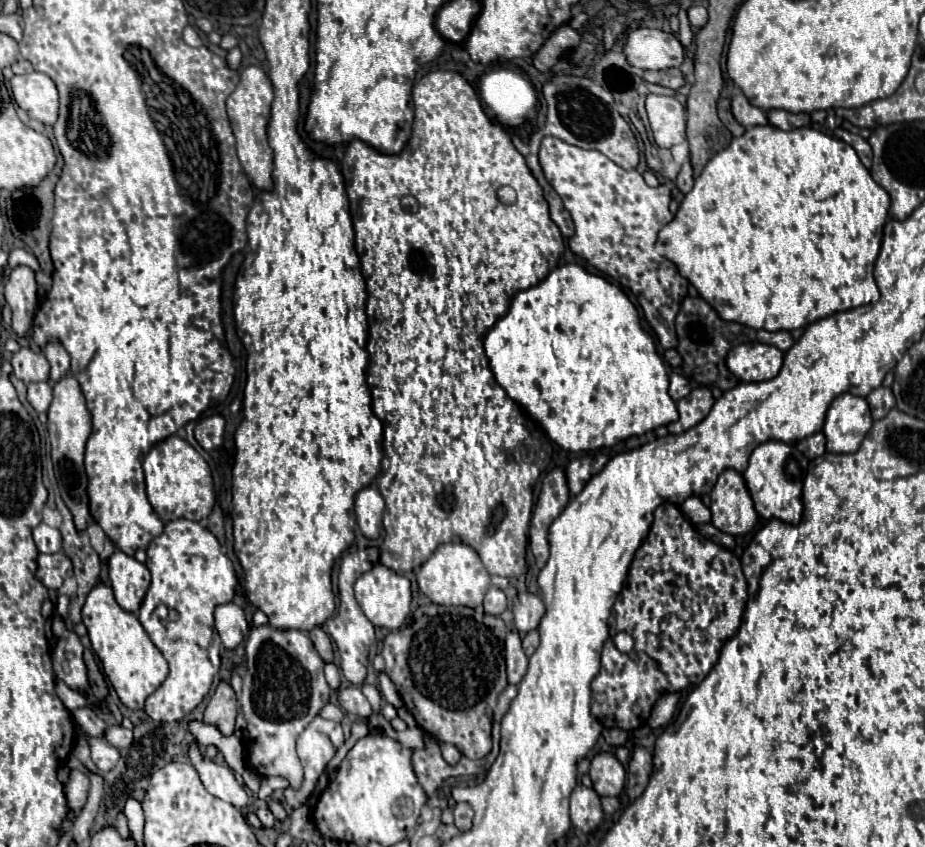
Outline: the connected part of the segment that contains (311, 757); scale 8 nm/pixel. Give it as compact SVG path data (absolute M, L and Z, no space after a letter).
M316 716L298 738L298 758L304 766L304 784L300 790L284 790L284 802L290 808L300 808L312 794L326 764L344 744L342 726L338 722Z

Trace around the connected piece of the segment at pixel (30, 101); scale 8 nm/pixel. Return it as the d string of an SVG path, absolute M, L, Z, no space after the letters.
M42 72L14 76L10 80L14 102L42 124L54 124L58 118L58 90Z

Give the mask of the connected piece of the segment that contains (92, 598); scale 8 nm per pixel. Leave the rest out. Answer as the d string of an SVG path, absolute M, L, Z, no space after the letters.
M98 584L86 598L82 608L82 622L88 628L92 648L98 654L104 674L114 686L120 702L130 710L144 710L146 698L158 690L158 686L168 676L168 662L152 644L136 614L126 612L116 604L114 592L108 584Z

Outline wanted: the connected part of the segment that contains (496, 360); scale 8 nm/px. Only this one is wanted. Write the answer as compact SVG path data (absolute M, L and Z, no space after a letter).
M564 264L564 266L556 268L554 272L550 272L550 276L544 278L538 286L532 286L528 290L518 292L514 302L510 304L508 314L502 316L490 328L490 332L486 334L484 350L486 350L486 356L490 360L490 370L492 370L494 378L496 378L496 382L506 390L506 394L514 402L524 406L530 412L530 416L536 418L542 424L542 428L546 430L550 440L554 440L562 450L568 450L568 452L592 452L592 450L598 450L598 448L614 446L620 440L626 440L630 436L646 434L646 432L650 432L650 430L654 430L658 426L666 426L666 424L678 420L676 404L668 396L668 372L664 370L664 360L656 352L656 344L650 338L650 334L640 326L640 318L638 318L638 312L636 312L634 304L628 300L628 296L620 288L616 288L614 284L608 284L600 276L594 276L594 274L586 272L578 264Z

